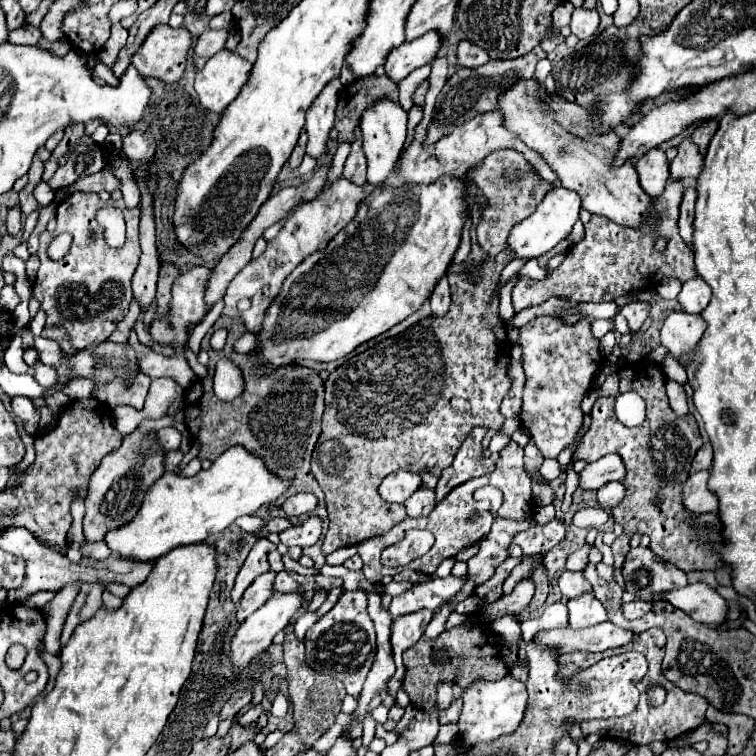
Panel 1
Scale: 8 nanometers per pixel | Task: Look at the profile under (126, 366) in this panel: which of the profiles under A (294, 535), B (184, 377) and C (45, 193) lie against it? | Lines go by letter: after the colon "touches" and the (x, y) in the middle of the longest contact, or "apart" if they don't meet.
A: apart
B: touches (137, 355)
C: apart

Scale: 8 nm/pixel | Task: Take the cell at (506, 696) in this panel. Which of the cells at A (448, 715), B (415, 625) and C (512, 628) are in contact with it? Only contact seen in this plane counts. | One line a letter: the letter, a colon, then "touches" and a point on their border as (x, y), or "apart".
A: touches (461, 709)
B: apart
C: apart

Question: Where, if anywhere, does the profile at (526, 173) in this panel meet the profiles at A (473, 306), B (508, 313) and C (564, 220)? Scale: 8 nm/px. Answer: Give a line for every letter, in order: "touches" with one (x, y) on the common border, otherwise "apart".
A: touches (497, 254)
B: apart
C: touches (527, 216)

